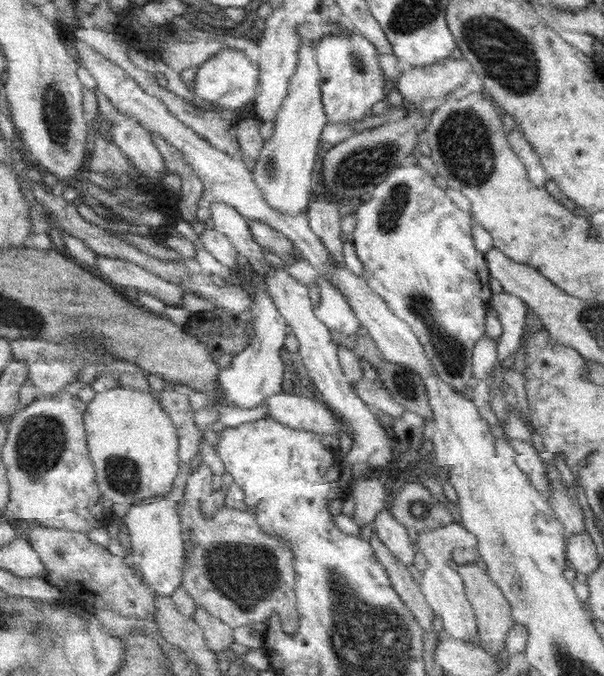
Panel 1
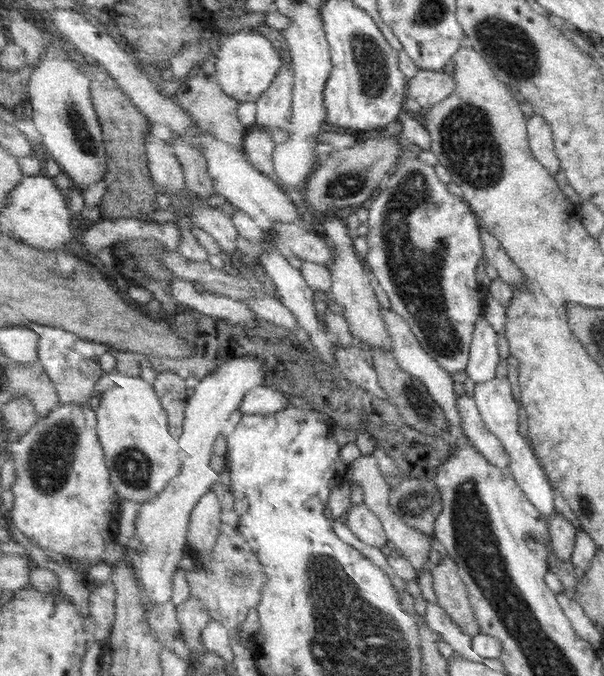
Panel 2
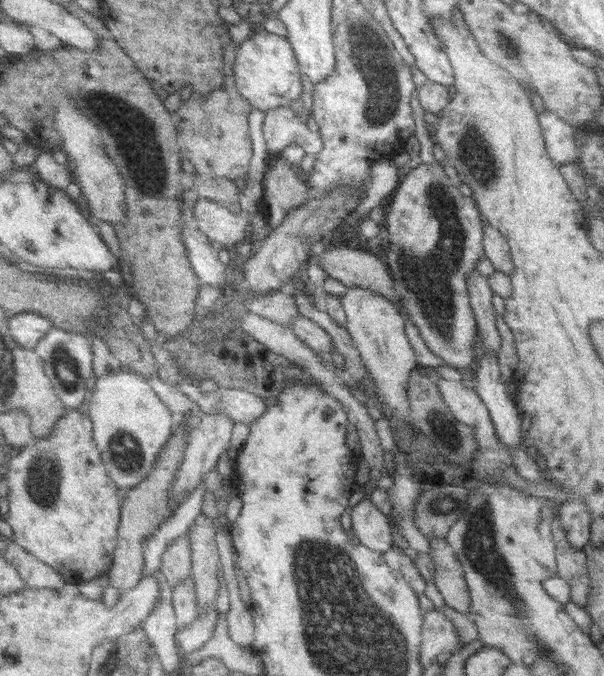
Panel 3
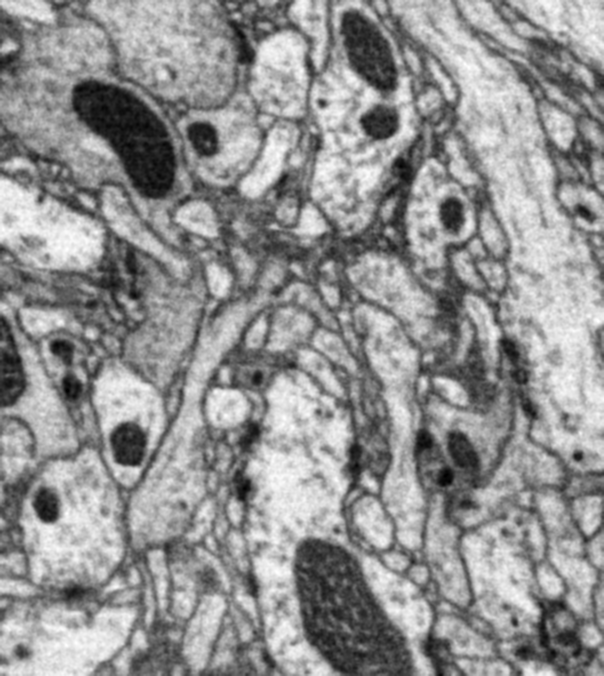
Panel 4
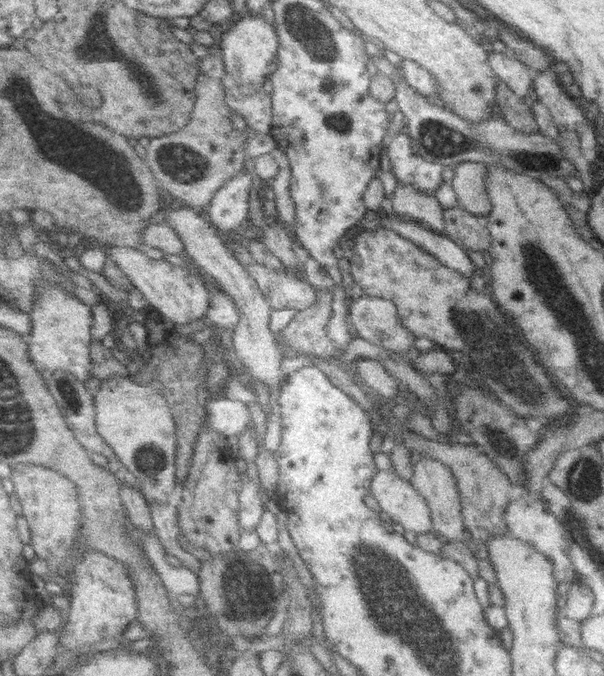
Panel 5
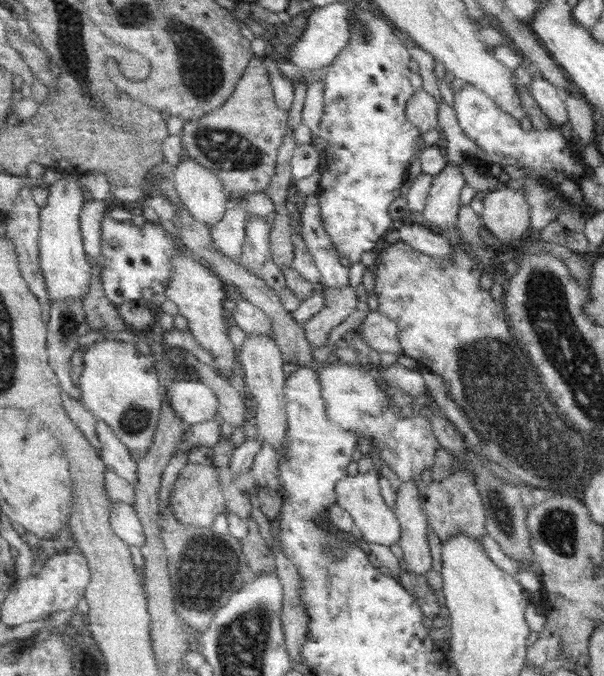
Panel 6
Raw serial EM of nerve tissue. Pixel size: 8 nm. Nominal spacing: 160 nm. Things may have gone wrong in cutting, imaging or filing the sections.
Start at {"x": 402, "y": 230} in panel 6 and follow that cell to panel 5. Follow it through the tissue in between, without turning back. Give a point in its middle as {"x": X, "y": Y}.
{"x": 447, "y": 251}

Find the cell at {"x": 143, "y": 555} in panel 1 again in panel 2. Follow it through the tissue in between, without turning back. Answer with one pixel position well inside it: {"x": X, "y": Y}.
{"x": 162, "y": 527}

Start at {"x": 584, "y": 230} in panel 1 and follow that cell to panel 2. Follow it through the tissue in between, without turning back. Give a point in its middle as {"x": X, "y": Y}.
{"x": 600, "y": 456}

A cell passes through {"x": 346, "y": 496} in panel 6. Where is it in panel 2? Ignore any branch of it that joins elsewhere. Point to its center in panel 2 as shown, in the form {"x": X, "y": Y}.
{"x": 365, "y": 523}

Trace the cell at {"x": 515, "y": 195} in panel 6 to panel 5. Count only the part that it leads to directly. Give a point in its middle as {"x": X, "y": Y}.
{"x": 470, "y": 183}

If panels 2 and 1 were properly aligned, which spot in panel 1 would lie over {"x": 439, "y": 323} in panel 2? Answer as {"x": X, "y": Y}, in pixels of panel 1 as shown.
{"x": 438, "y": 325}

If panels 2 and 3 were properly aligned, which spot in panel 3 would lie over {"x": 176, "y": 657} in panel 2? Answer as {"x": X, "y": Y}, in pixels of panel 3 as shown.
{"x": 169, "y": 651}

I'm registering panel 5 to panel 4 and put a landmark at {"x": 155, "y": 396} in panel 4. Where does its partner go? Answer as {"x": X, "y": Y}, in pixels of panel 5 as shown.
{"x": 167, "y": 420}

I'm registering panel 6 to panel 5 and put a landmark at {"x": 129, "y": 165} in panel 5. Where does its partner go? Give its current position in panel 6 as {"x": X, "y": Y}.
{"x": 161, "y": 138}

